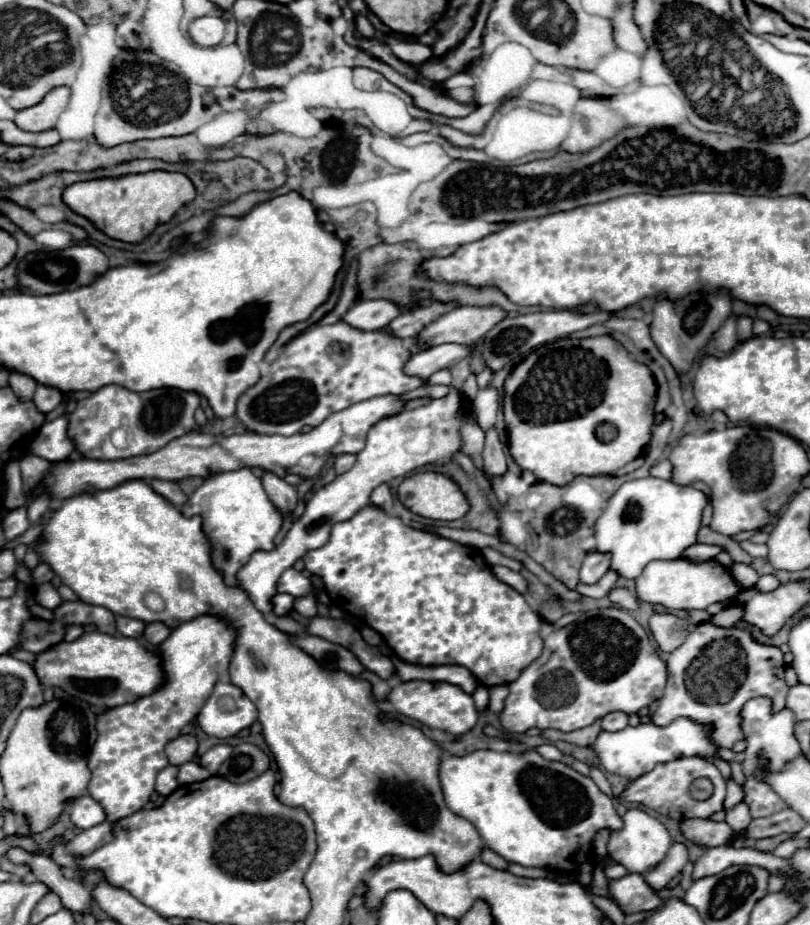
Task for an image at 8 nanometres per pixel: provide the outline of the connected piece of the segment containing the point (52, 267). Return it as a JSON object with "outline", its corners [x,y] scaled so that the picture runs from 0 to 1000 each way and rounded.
{"outline":[[[94,264],[81,270],[47,270],[47,272],[32,275],[27,281],[22,281],[20,303],[27,316],[64,318],[64,316],[79,316],[79,314],[111,307],[114,298],[121,298],[123,294],[128,294],[128,290],[136,290],[128,272],[123,272],[119,266],[111,266],[111,264]]]}

